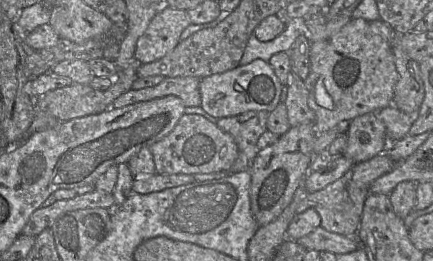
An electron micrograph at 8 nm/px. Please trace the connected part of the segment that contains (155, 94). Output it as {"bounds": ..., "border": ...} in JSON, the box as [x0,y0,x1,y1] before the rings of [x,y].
{"bounds":[111,76,201,108],"border":[[[193,76],[164,77],[163,81],[156,86],[139,90],[130,89],[122,93],[113,101],[111,108],[122,108],[138,102],[170,95],[180,98],[185,107],[197,107],[201,104],[199,90],[201,79]]]}

